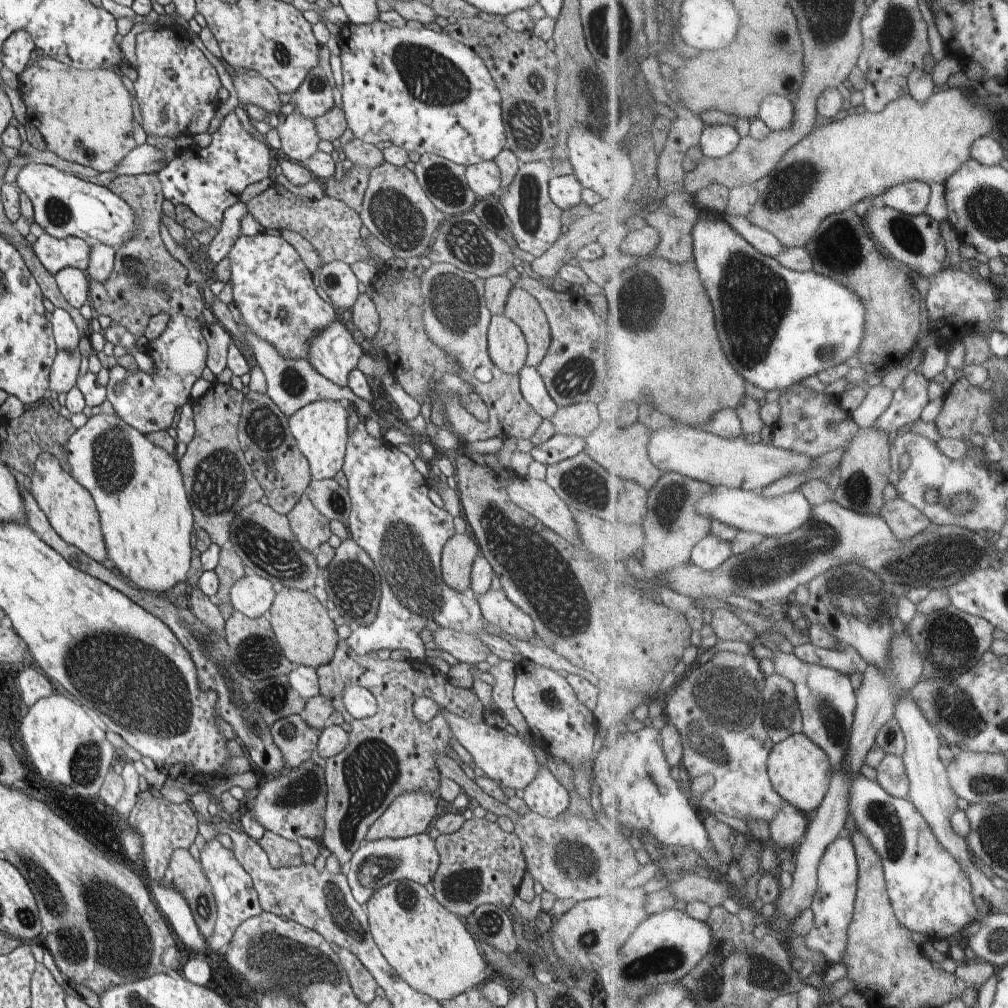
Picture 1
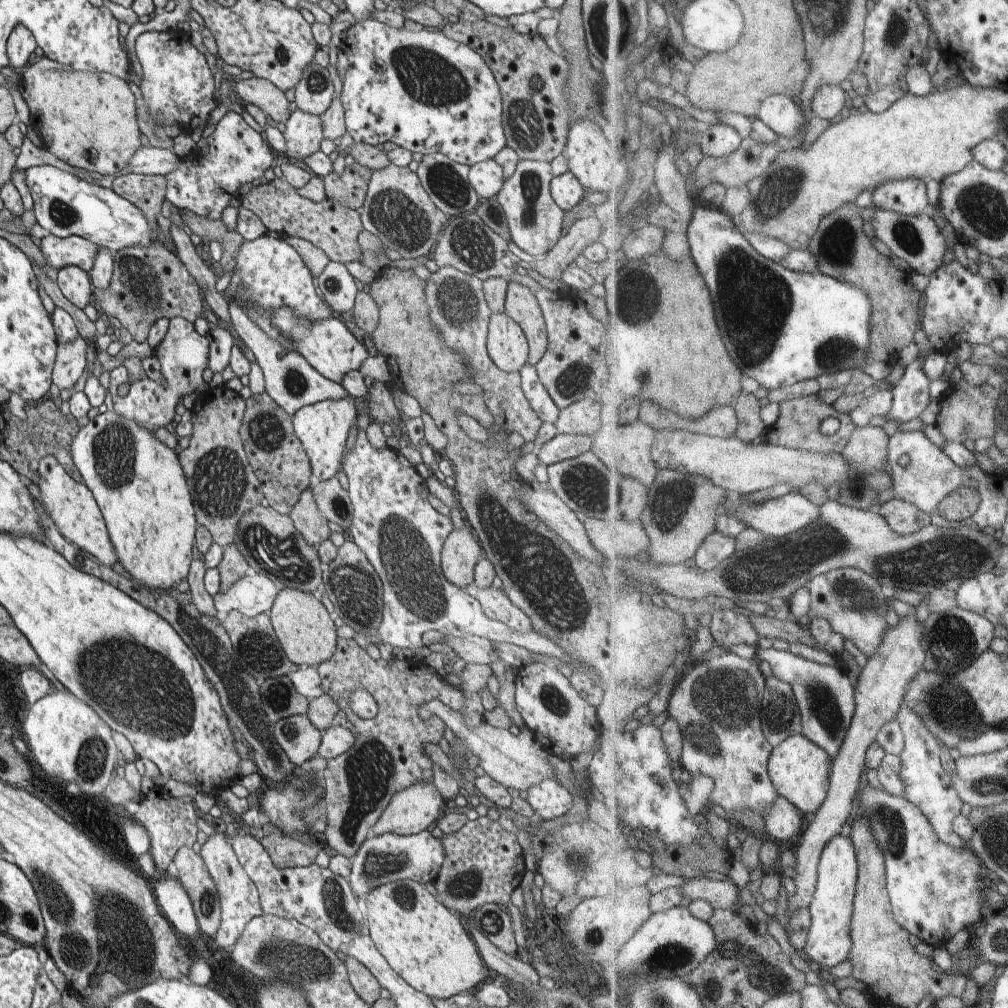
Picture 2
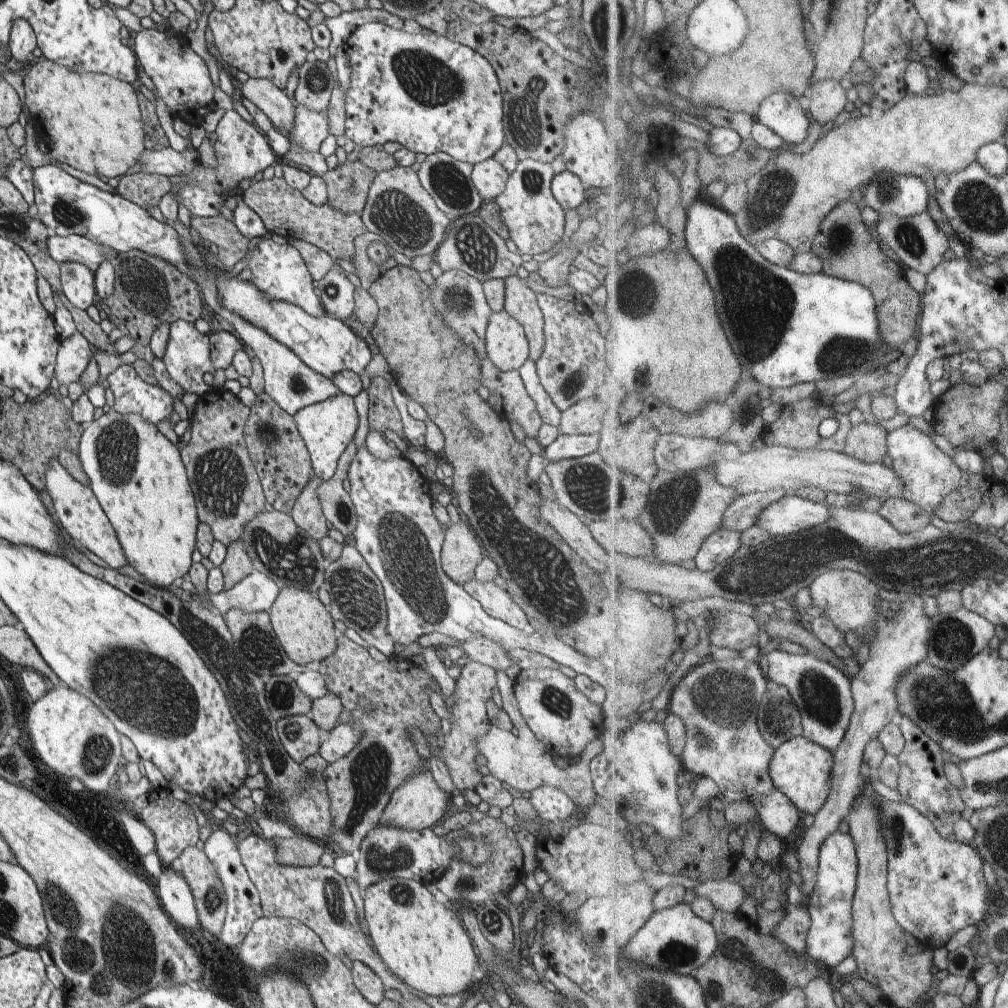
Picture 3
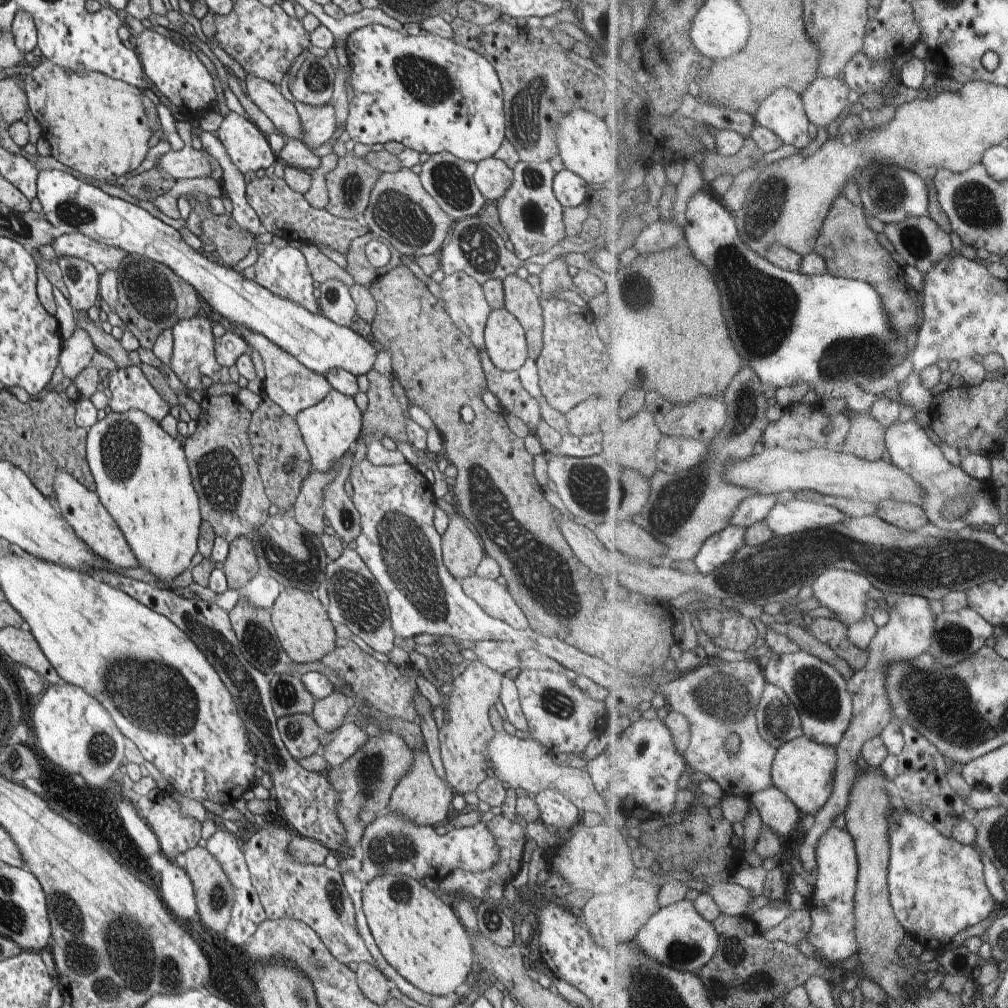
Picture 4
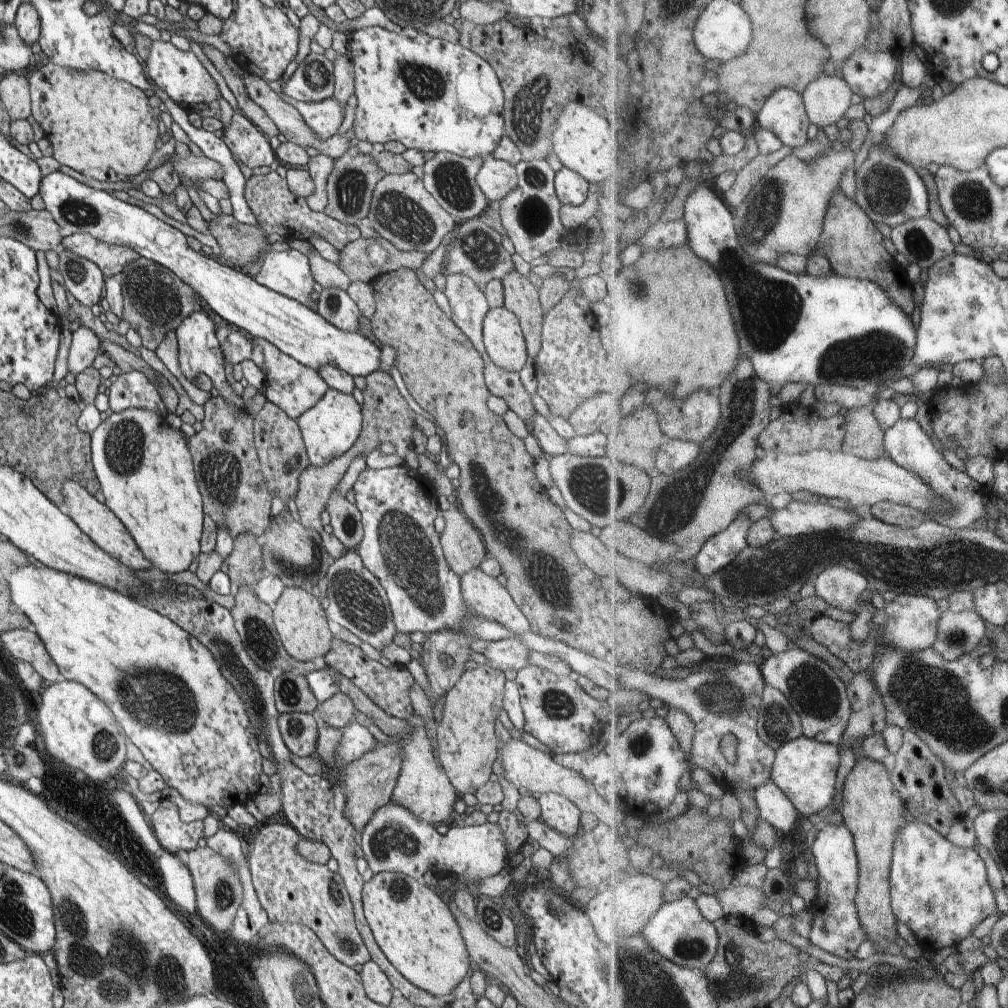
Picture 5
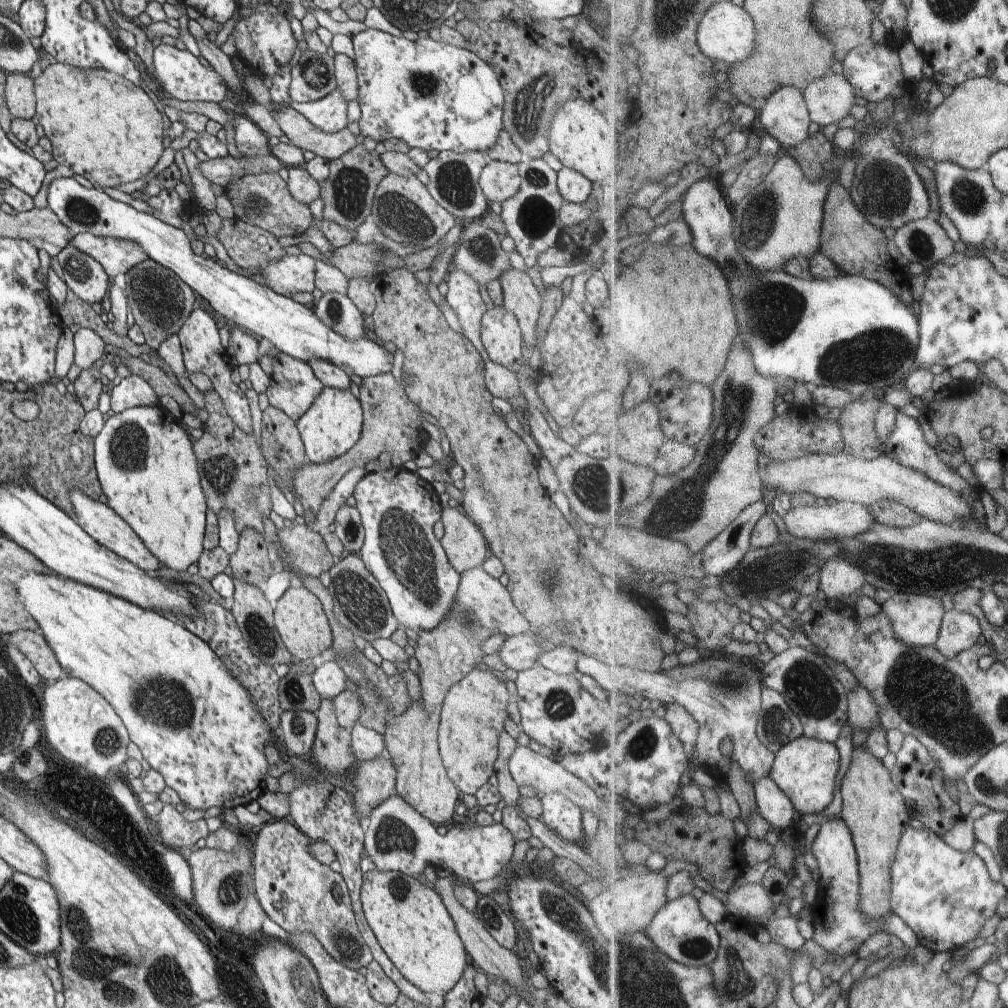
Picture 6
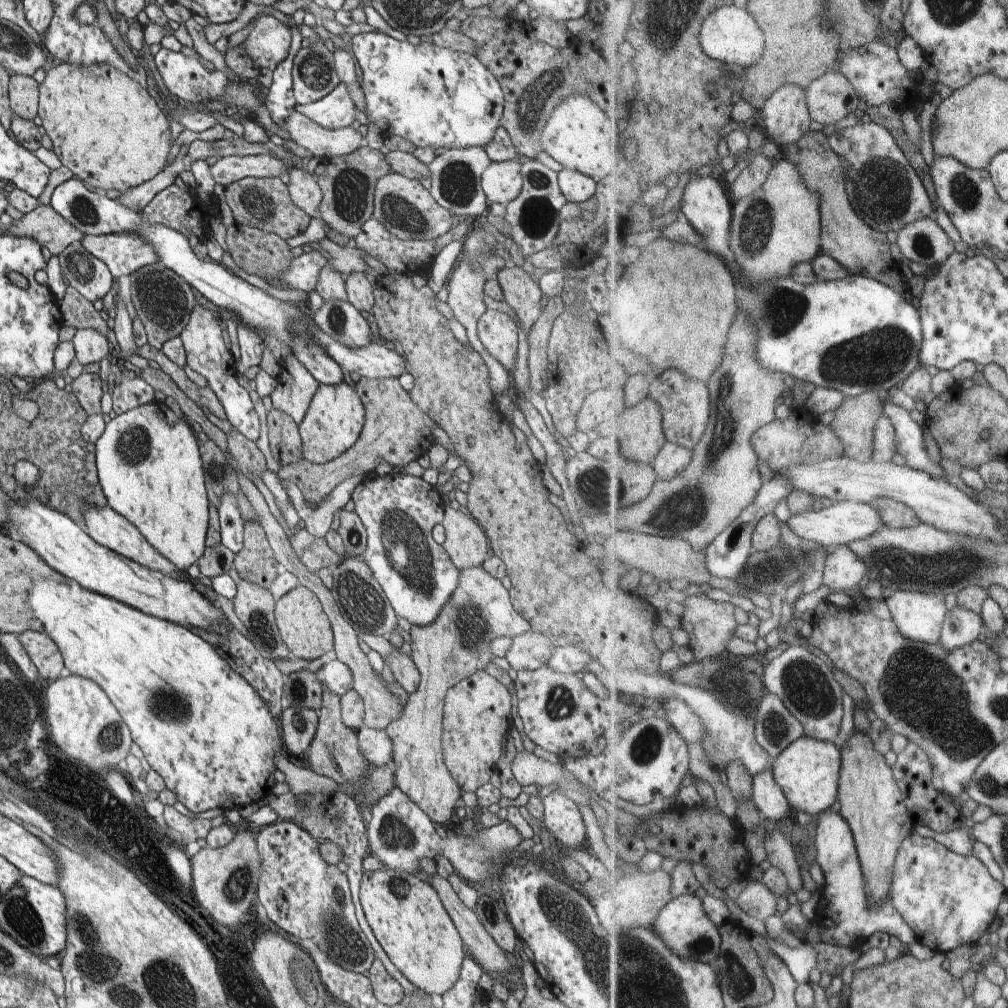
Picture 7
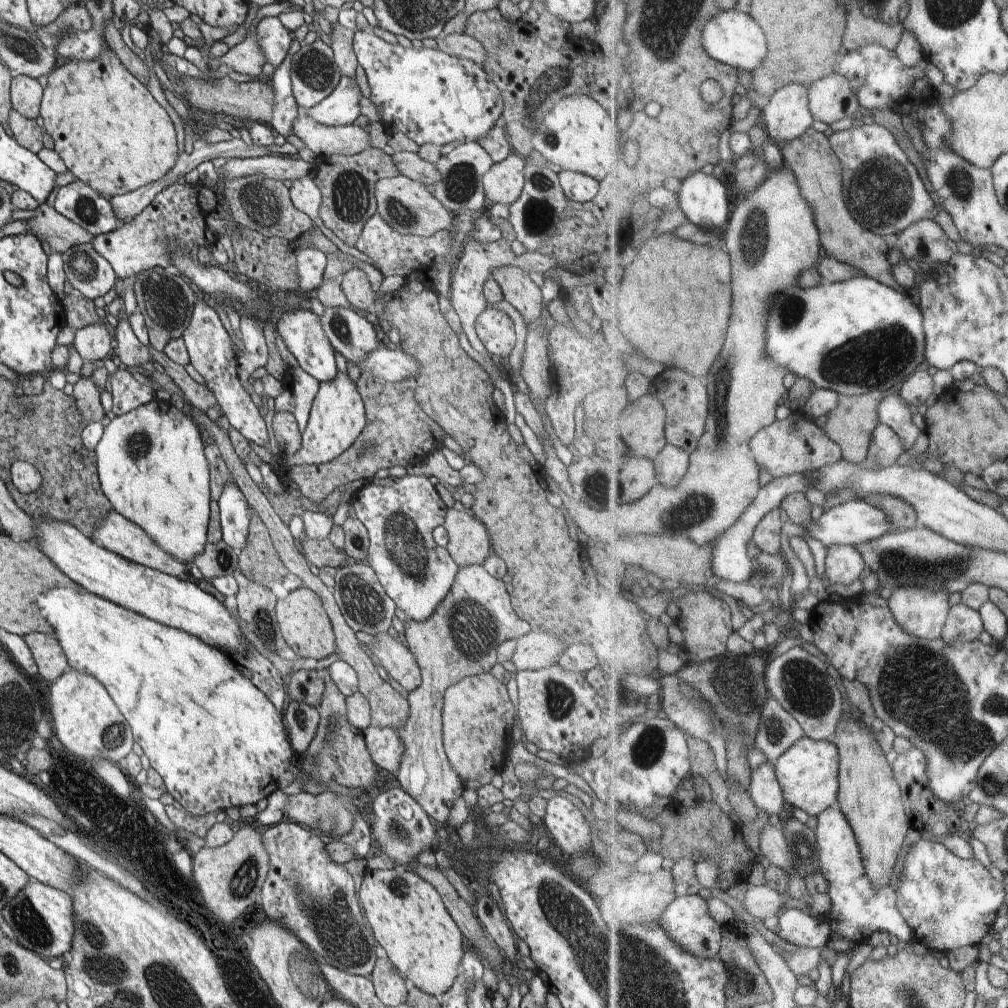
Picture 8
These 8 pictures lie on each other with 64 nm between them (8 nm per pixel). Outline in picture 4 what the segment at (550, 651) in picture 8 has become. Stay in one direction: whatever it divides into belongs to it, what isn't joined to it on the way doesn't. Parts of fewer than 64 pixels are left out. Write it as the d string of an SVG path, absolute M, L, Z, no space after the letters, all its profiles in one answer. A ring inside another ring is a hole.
M476 641L472 652L480 662L502 675L520 666L519 654L508 642Z

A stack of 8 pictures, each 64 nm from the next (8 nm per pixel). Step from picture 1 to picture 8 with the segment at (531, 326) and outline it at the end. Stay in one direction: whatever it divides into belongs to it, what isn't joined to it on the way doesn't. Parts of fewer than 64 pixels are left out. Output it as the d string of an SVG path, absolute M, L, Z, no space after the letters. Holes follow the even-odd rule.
M511 263L493 270L491 277L503 292L503 298L510 302L529 325L540 317L542 293L525 270Z

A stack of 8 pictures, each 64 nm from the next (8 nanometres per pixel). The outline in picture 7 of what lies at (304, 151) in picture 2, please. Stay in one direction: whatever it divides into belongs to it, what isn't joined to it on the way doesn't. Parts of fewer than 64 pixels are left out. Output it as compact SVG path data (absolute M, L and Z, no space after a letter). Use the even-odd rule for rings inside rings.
M341 81L332 92L320 100L312 104L296 105L296 111L330 130L350 126L356 120L356 109L356 104L348 92L348 86Z

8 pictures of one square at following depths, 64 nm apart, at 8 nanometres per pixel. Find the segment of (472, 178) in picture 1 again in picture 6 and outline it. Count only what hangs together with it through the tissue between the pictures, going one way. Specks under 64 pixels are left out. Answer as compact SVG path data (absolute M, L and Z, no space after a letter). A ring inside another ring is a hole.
M490 160L480 175L480 188L491 202L504 202L516 196L521 178L517 163Z

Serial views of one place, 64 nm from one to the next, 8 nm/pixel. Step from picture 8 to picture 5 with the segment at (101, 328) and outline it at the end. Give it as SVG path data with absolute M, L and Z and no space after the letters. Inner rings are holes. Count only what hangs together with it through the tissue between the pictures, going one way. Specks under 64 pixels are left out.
M79 327L72 333L72 345L68 354L68 370L80 374L92 367L96 356L102 352L102 341L90 328Z

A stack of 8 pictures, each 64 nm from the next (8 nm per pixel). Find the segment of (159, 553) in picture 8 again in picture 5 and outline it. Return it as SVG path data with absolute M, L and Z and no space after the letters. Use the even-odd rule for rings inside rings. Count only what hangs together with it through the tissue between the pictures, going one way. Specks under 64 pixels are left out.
M64 480L62 483L62 495L64 502L62 509L65 514L70 516L78 525L78 528L90 538L98 548L102 548L106 554L114 556L118 562L122 562L124 566L135 570L145 570L153 568L150 560L146 560L146 556L140 552L138 544L134 542L134 538L130 536L130 532L126 530L126 526L120 522L118 516L111 512L106 503L102 501L99 495L86 492L76 480Z

